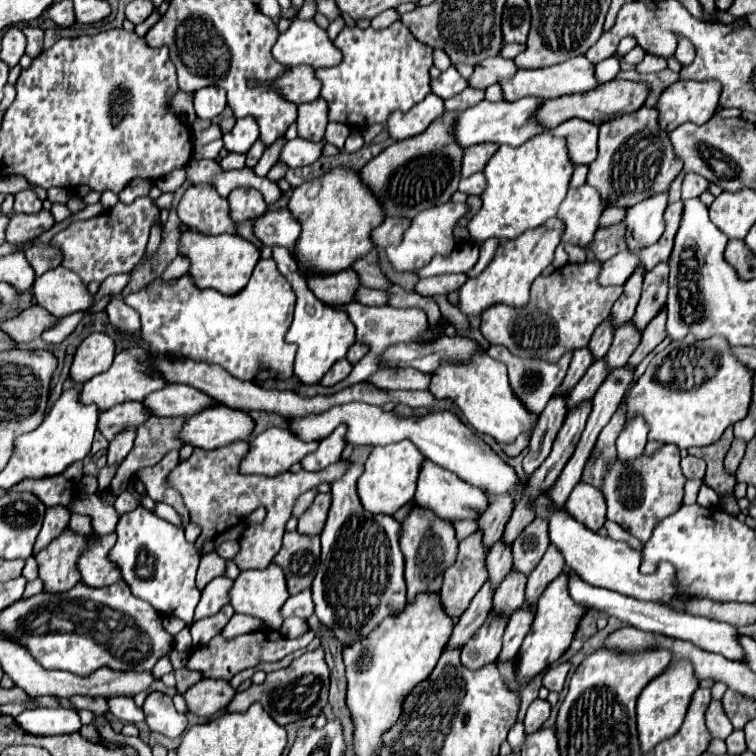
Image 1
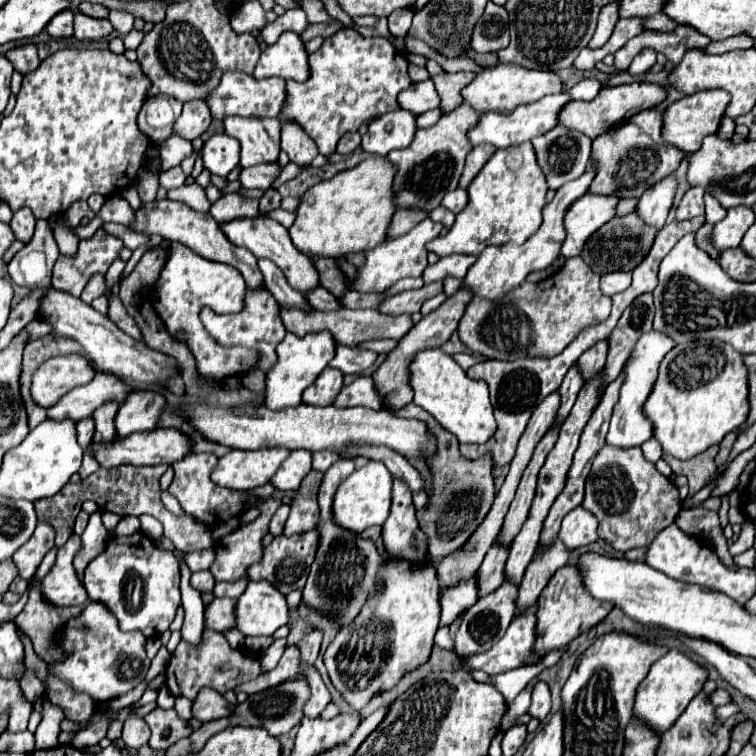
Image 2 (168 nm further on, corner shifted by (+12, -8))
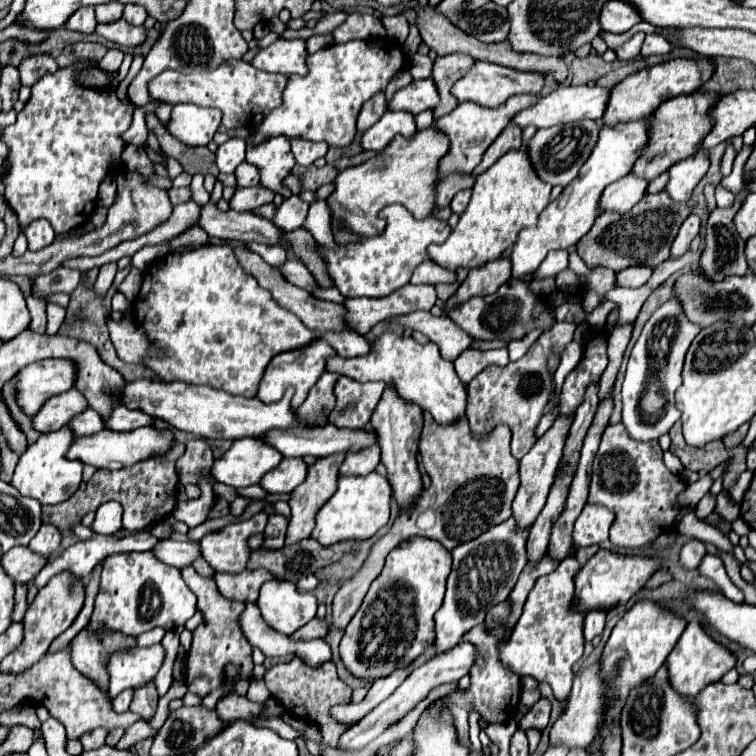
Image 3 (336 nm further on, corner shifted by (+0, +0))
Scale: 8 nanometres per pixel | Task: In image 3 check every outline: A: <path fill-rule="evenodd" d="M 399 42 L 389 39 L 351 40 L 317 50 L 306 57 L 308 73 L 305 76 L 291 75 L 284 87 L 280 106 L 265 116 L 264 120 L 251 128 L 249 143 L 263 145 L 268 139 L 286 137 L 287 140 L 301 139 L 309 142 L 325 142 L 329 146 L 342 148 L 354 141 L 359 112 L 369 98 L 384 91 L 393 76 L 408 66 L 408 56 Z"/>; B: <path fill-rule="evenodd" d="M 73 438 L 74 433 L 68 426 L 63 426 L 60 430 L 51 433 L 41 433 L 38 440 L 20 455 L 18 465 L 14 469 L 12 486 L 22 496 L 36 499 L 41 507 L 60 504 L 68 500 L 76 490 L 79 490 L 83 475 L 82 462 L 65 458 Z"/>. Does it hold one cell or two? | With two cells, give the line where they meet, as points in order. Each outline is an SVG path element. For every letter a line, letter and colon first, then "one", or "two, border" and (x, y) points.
A: one
B: one

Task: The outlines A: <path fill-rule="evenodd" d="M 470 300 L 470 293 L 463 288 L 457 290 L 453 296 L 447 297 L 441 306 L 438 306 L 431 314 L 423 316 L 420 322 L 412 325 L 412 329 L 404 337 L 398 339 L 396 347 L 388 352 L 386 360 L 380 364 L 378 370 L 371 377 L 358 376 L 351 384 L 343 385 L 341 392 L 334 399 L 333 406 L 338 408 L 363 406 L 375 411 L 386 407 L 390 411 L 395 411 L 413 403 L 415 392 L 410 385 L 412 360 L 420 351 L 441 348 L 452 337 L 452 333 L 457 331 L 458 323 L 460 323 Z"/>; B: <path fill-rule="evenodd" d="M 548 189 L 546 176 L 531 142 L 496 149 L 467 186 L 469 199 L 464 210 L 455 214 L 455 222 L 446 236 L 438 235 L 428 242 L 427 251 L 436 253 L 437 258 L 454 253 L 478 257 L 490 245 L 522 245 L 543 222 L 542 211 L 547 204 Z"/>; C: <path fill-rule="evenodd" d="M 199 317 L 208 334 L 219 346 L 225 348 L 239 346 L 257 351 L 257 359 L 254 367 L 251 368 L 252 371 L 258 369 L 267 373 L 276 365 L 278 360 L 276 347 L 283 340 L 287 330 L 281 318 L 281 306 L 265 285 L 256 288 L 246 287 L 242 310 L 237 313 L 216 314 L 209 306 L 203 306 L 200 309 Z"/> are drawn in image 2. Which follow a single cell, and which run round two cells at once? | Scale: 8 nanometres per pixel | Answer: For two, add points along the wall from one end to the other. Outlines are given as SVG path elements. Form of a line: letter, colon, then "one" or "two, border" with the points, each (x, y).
A: two, border (371, 377), (375, 387), (382, 396), (384, 406)
B: one
C: one

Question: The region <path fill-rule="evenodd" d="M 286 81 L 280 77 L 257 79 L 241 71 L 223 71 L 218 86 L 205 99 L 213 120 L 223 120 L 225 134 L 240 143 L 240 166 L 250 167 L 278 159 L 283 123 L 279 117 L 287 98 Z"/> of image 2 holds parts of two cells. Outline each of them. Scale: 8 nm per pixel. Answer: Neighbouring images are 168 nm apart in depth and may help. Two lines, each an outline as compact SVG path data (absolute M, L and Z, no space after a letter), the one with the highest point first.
M223 71L218 86L205 102L210 107L213 120L220 121L228 115L279 119L287 98L286 81L280 77L257 79L241 71Z
M228 115L223 123L225 134L240 143L240 166L250 167L278 159L283 121L267 117Z

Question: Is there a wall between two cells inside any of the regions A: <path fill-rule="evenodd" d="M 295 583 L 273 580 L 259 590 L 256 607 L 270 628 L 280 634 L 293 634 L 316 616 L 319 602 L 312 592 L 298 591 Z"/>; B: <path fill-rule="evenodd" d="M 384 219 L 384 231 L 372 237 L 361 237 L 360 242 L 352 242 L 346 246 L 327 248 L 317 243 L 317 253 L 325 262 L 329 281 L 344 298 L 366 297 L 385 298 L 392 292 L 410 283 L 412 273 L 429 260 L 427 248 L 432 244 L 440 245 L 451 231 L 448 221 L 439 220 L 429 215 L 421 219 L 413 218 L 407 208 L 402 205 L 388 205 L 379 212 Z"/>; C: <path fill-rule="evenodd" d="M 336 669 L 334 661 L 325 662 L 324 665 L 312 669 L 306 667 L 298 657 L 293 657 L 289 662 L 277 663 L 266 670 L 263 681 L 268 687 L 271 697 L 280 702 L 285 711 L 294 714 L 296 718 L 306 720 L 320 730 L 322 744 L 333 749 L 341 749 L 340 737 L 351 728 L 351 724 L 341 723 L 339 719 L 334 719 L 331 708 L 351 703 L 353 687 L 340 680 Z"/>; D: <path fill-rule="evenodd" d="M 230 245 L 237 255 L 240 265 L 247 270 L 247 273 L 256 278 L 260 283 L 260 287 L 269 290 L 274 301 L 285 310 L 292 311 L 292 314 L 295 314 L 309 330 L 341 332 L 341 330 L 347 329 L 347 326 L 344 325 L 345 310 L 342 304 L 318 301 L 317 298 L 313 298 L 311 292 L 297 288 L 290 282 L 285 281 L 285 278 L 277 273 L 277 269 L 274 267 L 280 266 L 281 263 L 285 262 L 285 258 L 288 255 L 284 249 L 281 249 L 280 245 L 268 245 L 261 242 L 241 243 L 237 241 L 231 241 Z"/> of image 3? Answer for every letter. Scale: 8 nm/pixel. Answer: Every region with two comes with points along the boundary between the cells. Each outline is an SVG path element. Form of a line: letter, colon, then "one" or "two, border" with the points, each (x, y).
A: one
B: one
C: one
D: two, border (243, 243), (242, 246), (246, 250), (257, 253), (273, 267)

